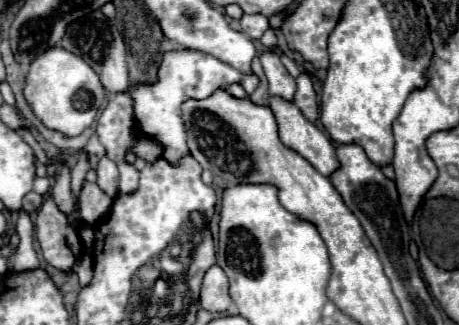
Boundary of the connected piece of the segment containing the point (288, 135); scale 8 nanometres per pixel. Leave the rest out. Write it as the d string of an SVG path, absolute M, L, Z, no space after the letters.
M270 97L268 105L276 115L280 139L286 147L300 153L324 177L330 177L336 169L340 169L340 161L336 159L336 151L328 135L310 123L294 103Z

